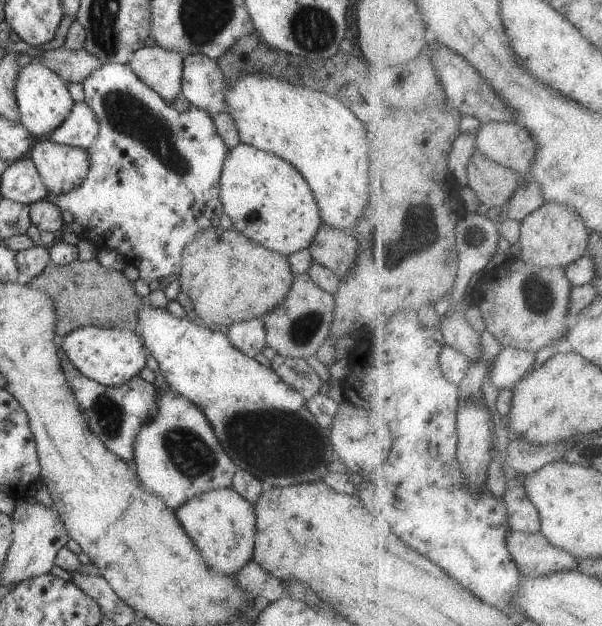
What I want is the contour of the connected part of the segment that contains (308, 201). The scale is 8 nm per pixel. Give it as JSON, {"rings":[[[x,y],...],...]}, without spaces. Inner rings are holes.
{"rings":[[[245,143],[229,149],[220,176],[220,199],[235,229],[286,257],[308,249],[323,223],[315,195],[301,173],[279,156]]]}

